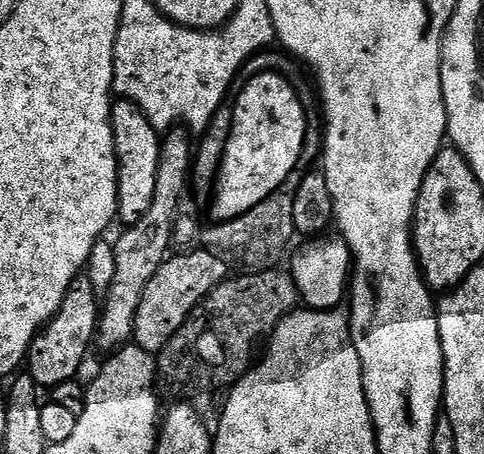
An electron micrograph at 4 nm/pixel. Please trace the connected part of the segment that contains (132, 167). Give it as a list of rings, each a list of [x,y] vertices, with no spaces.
[[[118,98],[110,107],[110,123],[112,124],[112,136],[114,137],[114,155],[118,161],[118,218],[126,226],[135,226],[152,208],[152,196],[156,196],[156,168],[160,168],[160,152],[162,151],[162,138],[160,132],[126,98]]]

